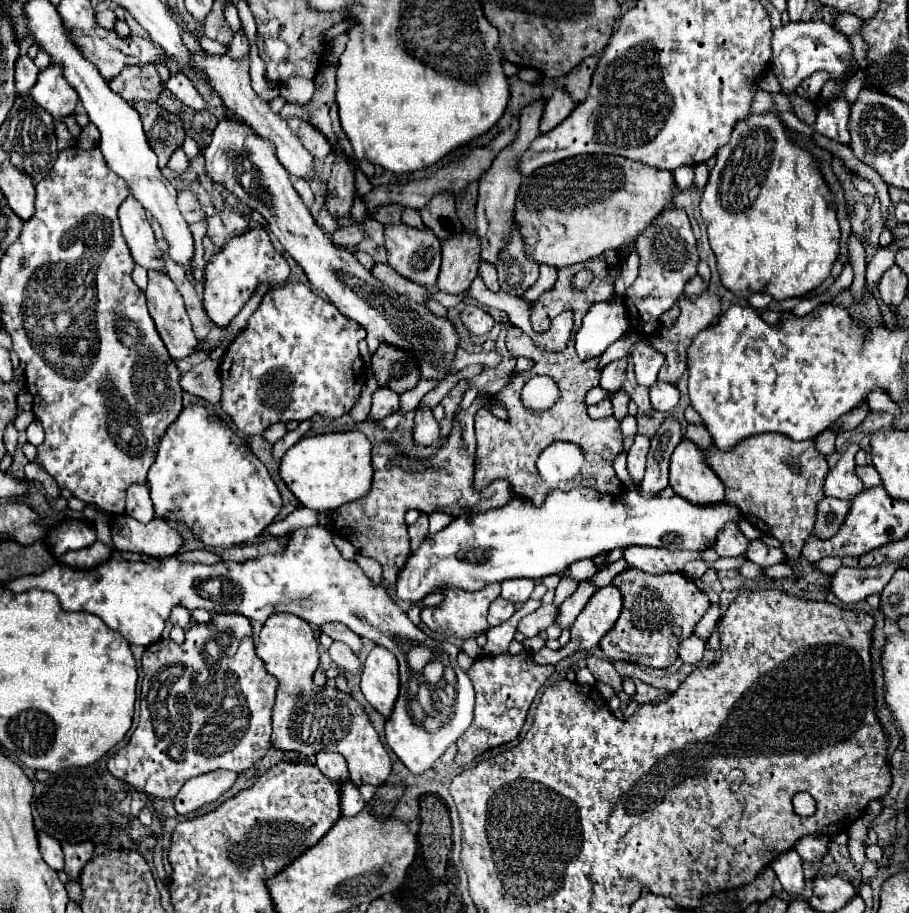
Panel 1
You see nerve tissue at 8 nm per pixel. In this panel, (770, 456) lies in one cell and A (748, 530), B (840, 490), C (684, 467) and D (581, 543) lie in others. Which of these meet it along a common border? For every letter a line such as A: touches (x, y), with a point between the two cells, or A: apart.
A: touches (753, 525)
B: touches (823, 482)
C: touches (716, 474)
D: touches (735, 507)

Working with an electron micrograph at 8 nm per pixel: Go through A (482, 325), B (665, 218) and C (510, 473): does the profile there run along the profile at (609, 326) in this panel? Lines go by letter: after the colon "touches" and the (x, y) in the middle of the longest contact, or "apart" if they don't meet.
A: apart
B: touches (627, 314)
C: touches (584, 359)

